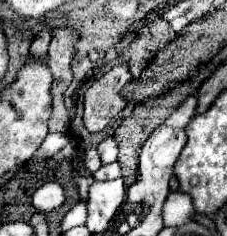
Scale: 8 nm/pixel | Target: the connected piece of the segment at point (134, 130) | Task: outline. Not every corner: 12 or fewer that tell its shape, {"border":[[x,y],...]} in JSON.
{"border":[[181,83],[137,105],[113,137],[127,187],[137,180],[141,145],[189,95]]}

